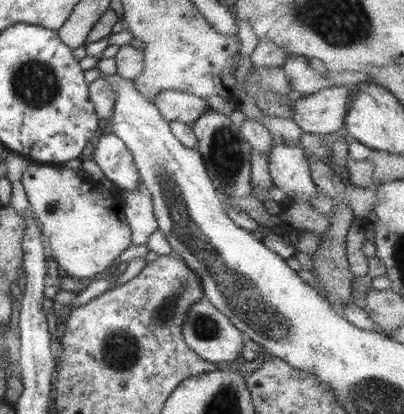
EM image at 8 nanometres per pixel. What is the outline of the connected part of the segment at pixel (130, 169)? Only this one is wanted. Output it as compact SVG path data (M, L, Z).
M112 133L97 136L97 142L88 151L103 176L112 182L118 192L137 188L139 178L132 154L117 136Z

